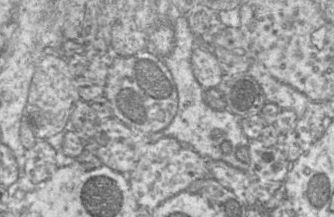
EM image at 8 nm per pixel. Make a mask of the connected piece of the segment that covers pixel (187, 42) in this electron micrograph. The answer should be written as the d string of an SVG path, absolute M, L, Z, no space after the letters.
M187 17L175 18L172 21L172 27L174 30L174 46L172 51L162 59L176 86L178 108L171 123L165 129L149 134L149 141L156 142L163 137L172 137L207 160L223 161L252 177L248 150L250 139L241 128L241 119L227 109L216 110L211 108L204 101L205 90L193 74L191 55L195 47L195 35L189 28Z

